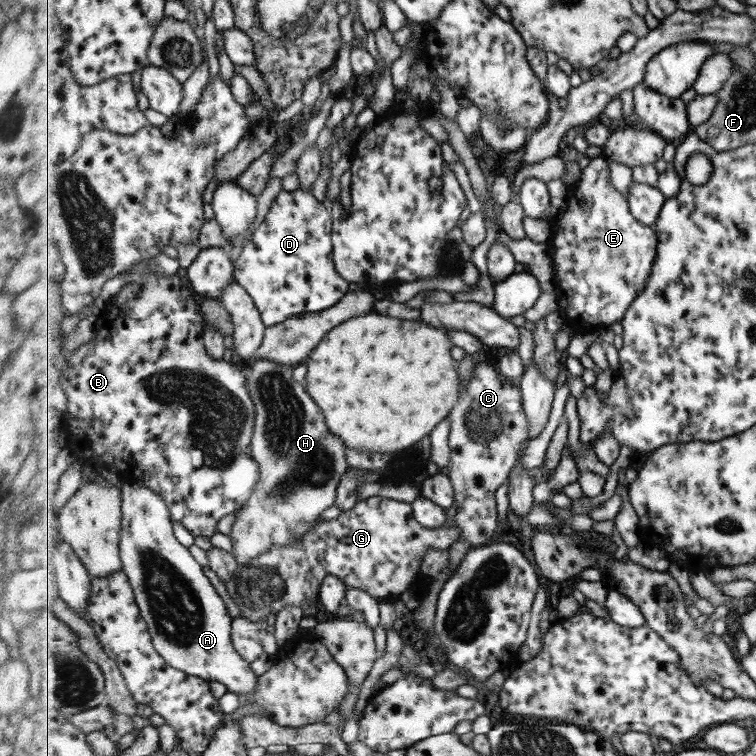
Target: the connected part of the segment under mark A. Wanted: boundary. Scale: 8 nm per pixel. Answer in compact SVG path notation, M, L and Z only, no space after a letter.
M133 481L124 490L124 518L120 536L120 555L122 570L127 574L134 592L140 613L147 621L152 633L153 644L157 652L173 665L173 668L193 676L224 684L235 694L245 695L248 702L243 708L238 707L234 712L224 714L221 725L227 721L241 720L245 716L259 715L256 706L257 674L250 671L249 661L237 652L232 641L232 620L225 606L225 600L217 594L213 584L203 572L203 566L191 556L189 547L183 546L173 534L172 512L161 494L153 492L148 485Z

